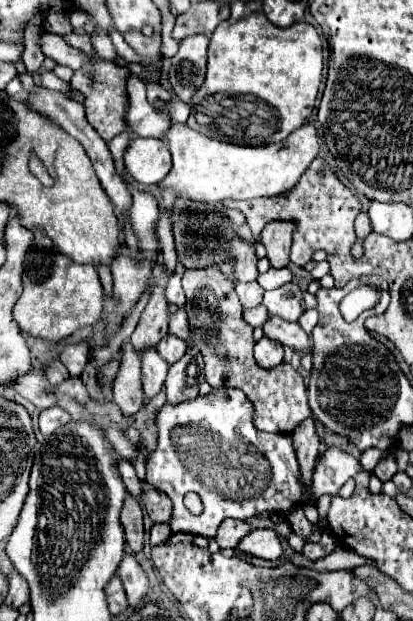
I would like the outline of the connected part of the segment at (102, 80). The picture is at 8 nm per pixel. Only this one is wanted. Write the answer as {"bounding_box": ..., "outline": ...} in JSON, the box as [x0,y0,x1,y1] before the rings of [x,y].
{"bounding_box":[71,59,129,143],"outline":[[[99,59],[93,67],[85,65],[85,69],[79,69],[71,77],[71,87],[79,89],[85,95],[85,113],[87,121],[93,125],[93,129],[101,135],[105,143],[109,143],[115,135],[129,131],[129,125],[125,121],[127,109],[129,109],[129,99],[125,95],[125,79],[127,79],[127,69],[117,67],[111,61]]]}

